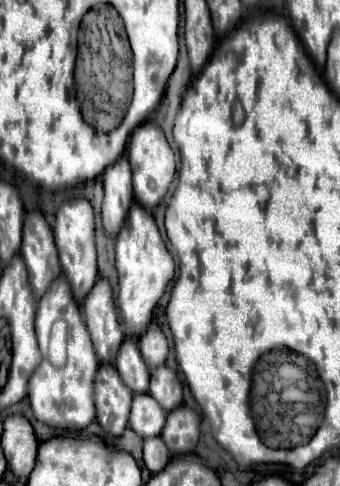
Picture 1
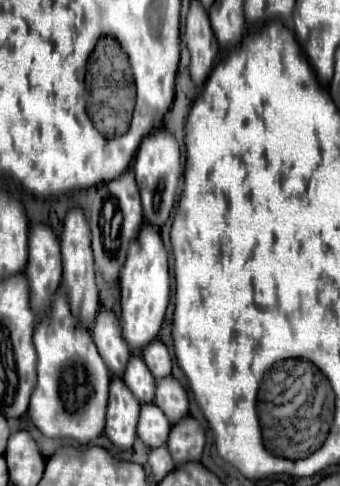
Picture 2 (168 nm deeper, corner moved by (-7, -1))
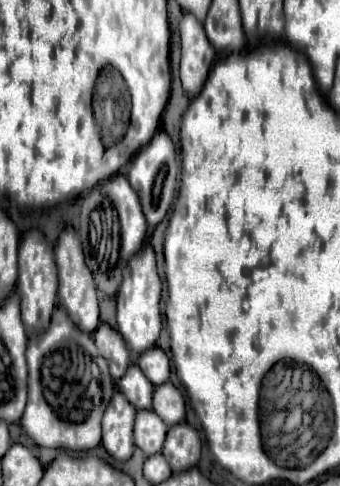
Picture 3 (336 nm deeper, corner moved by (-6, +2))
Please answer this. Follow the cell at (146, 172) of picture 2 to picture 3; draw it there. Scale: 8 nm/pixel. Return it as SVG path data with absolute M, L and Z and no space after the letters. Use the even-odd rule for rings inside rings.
M158 131L152 137L152 141L136 153L136 157L130 161L130 169L128 169L130 185L134 187L134 191L138 191L138 199L142 203L142 211L144 211L150 227L158 225L166 217L166 213L172 205L172 199L174 199L176 177L178 177L178 165L176 165L174 143L166 135L166 131Z

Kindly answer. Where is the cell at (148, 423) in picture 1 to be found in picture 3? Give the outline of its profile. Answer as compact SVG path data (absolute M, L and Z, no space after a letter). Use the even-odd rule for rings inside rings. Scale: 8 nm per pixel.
M138 411L134 423L134 443L144 451L146 457L160 453L162 443L166 439L166 423L154 415L154 411Z

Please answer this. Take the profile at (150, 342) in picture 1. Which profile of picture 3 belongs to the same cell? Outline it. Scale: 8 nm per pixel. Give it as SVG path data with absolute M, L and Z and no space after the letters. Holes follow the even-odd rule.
M152 347L150 351L144 351L140 355L140 359L138 359L138 367L142 369L142 373L154 385L162 385L162 383L168 381L168 375L170 375L170 359L158 347Z

